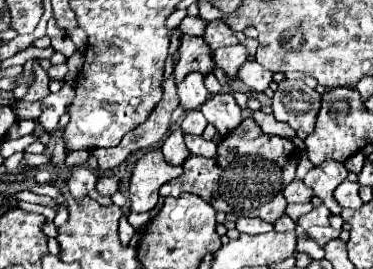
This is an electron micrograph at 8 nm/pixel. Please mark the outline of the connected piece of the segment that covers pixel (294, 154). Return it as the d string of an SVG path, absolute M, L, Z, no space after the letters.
M243 119L233 133L217 143L217 157L205 159L189 155L183 165L183 175L165 183L159 193L163 197L193 193L217 211L235 213L237 217L259 217L275 223L285 213L287 201L283 197L283 189L295 179L299 155L299 149L289 139L267 135L255 119Z

